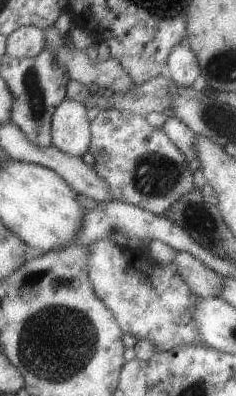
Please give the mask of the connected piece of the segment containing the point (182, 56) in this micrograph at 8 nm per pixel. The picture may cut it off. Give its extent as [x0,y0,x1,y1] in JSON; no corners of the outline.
[165,42,200,87]

